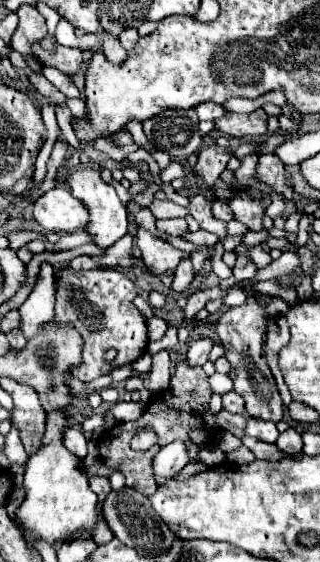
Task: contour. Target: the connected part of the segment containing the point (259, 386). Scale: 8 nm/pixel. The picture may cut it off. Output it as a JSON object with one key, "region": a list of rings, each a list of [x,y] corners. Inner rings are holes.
{"region":[[[249,296],[243,306],[229,308],[227,312],[223,312],[221,320],[217,322],[217,334],[219,334],[221,344],[227,350],[225,356],[233,366],[229,376],[235,382],[235,392],[241,394],[245,400],[245,414],[251,418],[269,420],[269,422],[277,424],[283,418],[283,402],[277,392],[273,374],[263,356],[263,344],[265,344],[265,336],[267,336],[265,334],[267,318],[269,316],[263,310],[263,306],[259,306],[257,300],[253,296]]]}

